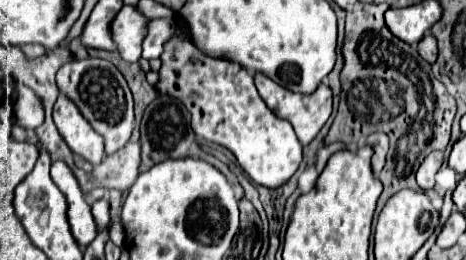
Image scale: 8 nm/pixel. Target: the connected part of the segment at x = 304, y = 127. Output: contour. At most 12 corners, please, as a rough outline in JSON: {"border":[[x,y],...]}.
{"border":[[263,74],[265,104],[309,144],[331,116],[331,88],[295,94]]}

